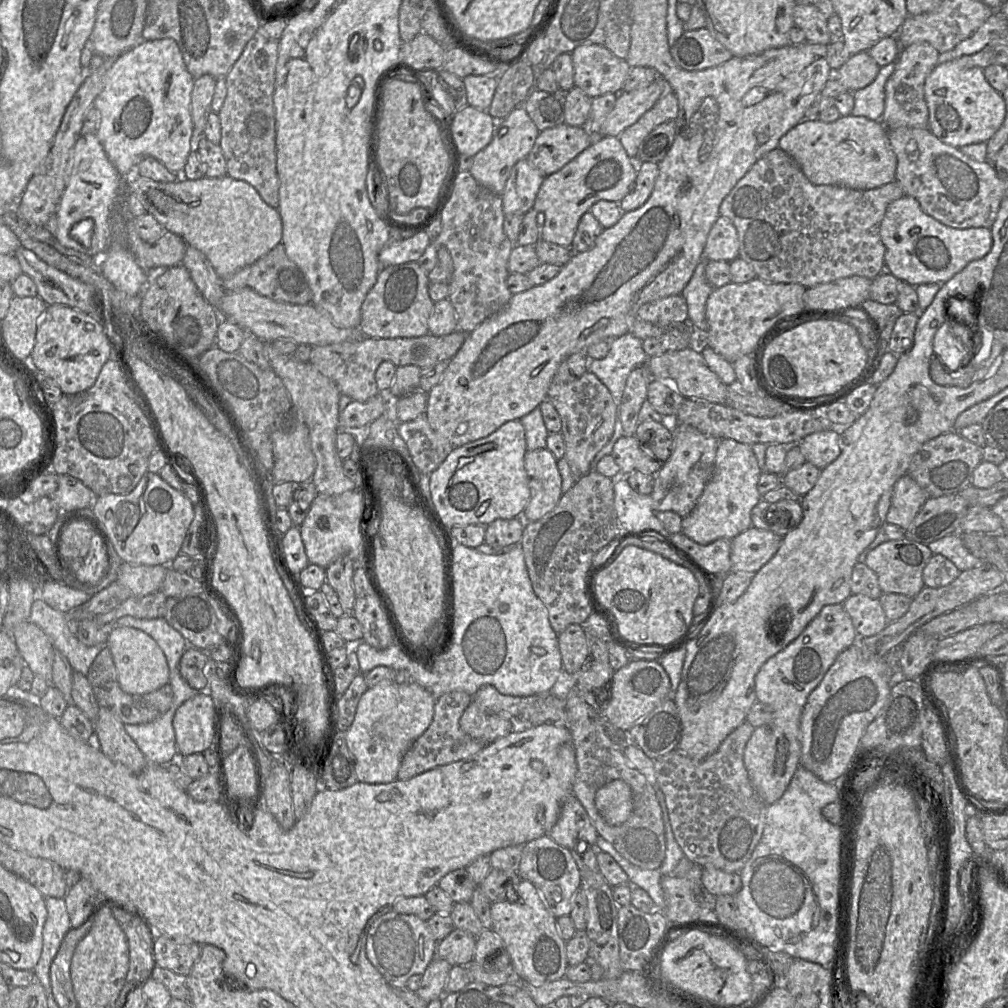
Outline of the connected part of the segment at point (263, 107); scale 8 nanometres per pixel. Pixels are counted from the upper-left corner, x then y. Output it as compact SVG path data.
M258 32L248 41L226 75L227 95L218 113L221 147L227 175L252 185L271 207L279 206L279 178L276 169L276 127L273 95L279 40Z

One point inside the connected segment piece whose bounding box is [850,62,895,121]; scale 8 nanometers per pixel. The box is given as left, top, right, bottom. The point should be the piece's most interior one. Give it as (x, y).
(869, 101)

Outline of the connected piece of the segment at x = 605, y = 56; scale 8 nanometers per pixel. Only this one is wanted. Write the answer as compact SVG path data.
M585 44L571 52L574 86L589 98L619 94L631 67L624 59L597 44Z

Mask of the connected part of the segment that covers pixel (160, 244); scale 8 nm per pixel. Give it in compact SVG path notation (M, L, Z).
M170 231L150 245L151 268L173 267L182 264L186 252L185 241Z

